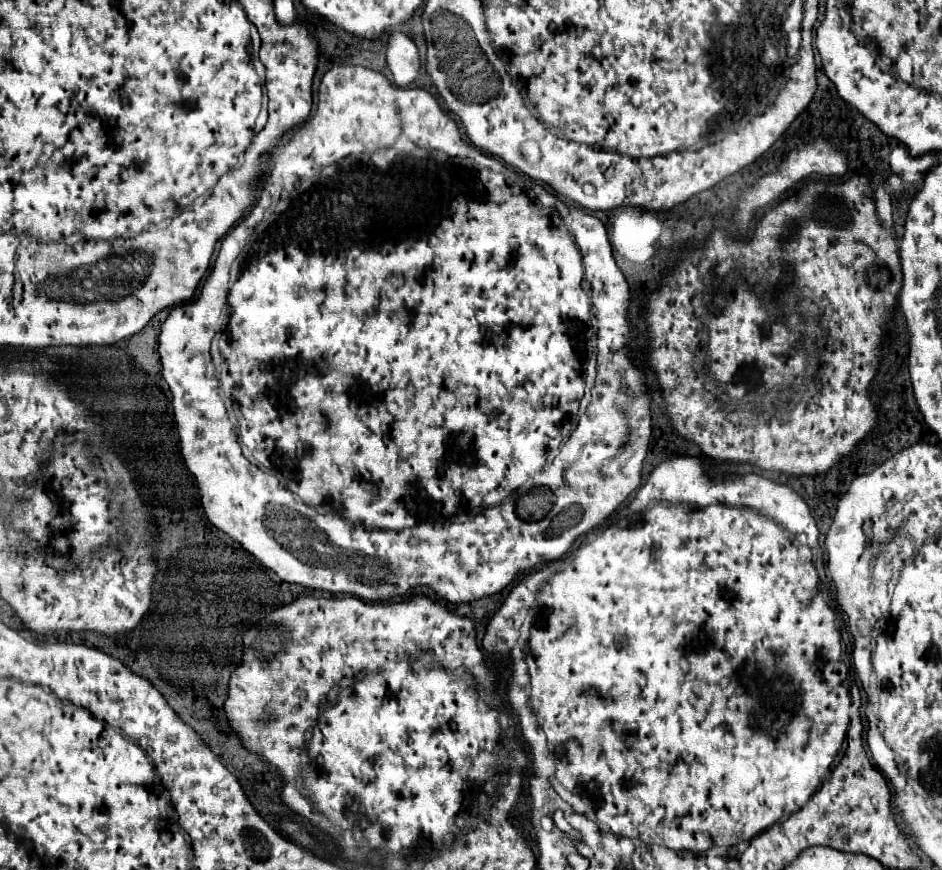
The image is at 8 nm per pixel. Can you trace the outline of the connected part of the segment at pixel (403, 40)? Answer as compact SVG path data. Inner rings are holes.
M392 31L388 35L386 63L388 63L388 69L392 71L394 83L398 87L404 87L418 77L418 71L420 71L418 47L406 33Z

